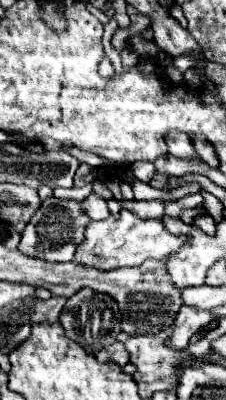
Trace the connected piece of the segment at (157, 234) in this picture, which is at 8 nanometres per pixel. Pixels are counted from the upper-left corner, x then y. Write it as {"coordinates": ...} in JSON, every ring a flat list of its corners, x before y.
{"coordinates":[[122,210,118,218,110,216,106,220,88,224,86,238,76,248,76,262,86,266,90,264,102,270,120,268,120,266,140,266,144,260,150,260,150,258,164,260,172,252,180,250,180,246,184,246,186,242,188,242,188,236,184,234,172,236,166,230,162,218,140,218,128,210]]}

